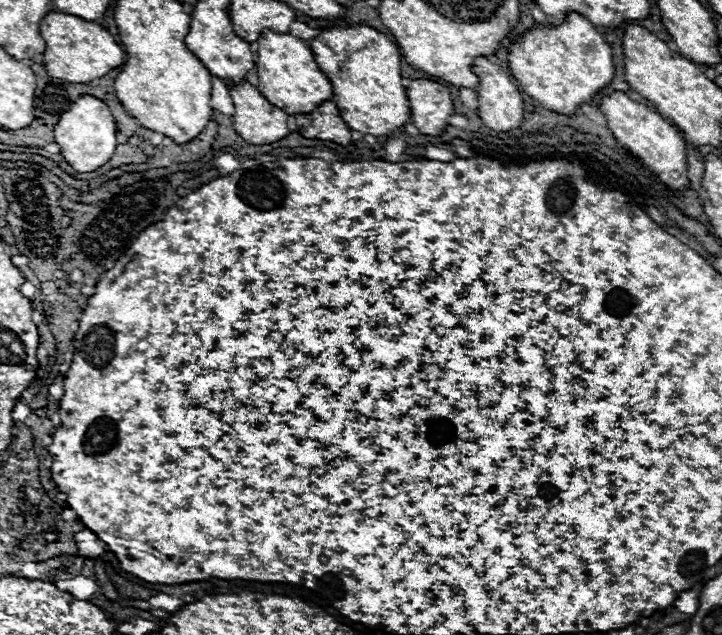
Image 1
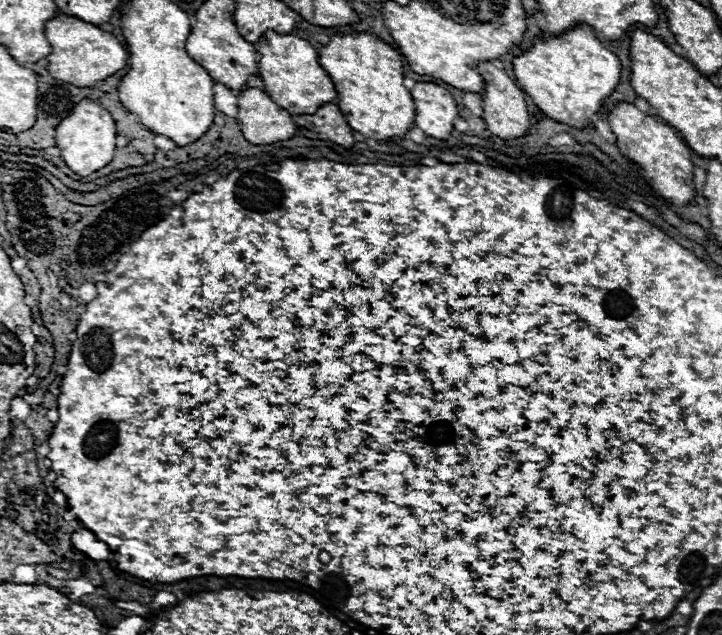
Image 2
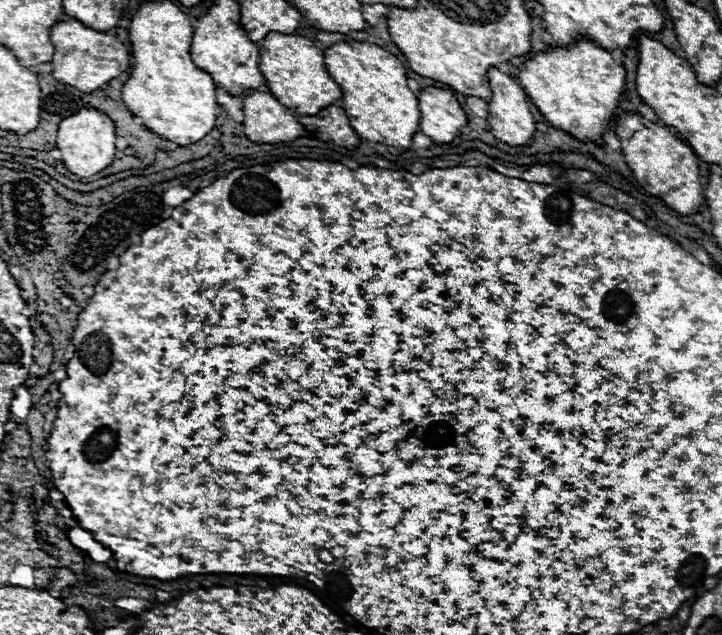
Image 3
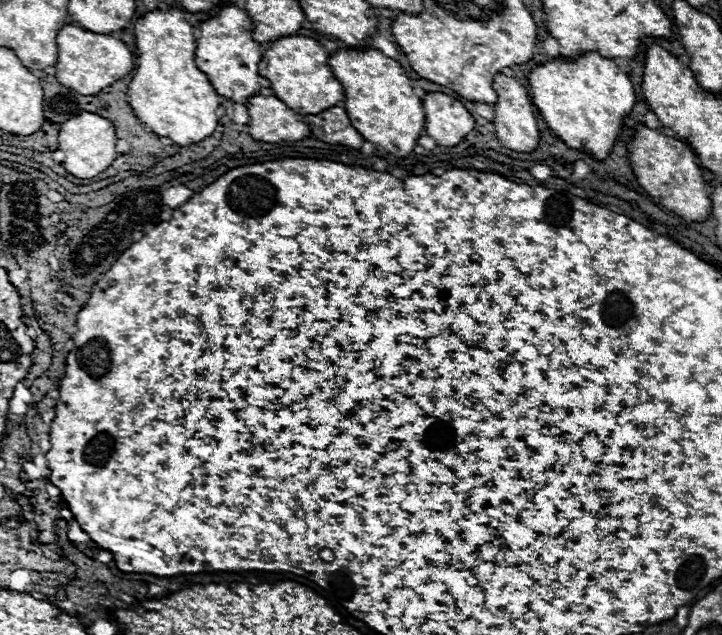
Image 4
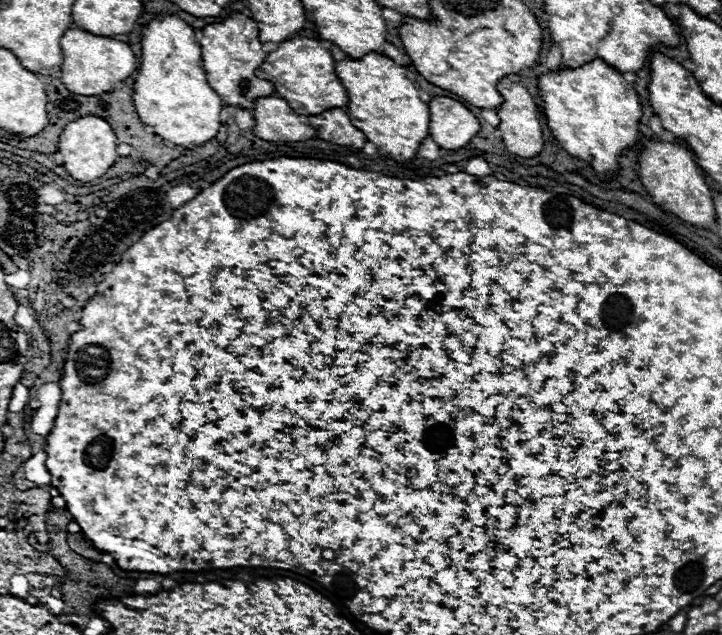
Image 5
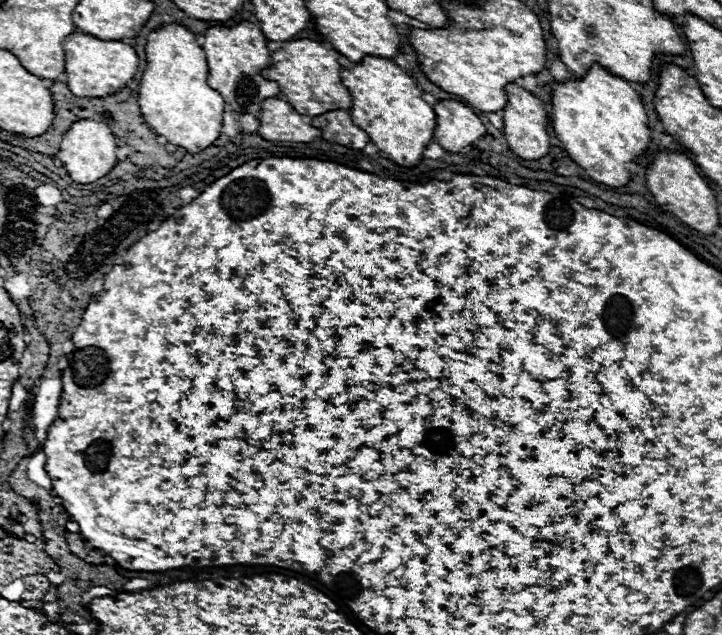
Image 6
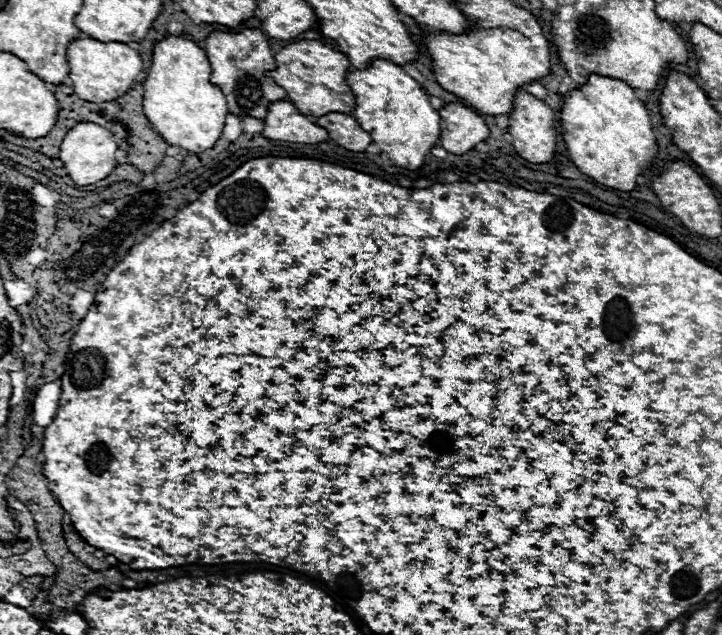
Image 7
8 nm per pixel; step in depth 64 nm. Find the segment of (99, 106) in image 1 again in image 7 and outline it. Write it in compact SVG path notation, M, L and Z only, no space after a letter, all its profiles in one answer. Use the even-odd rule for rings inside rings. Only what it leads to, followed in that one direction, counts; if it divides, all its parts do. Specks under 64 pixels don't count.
M80 122L64 136L58 158L64 162L68 176L78 186L88 186L88 184L96 184L100 180L108 178L110 172L118 166L116 150L118 150L118 146L116 146L114 134L110 130L106 130L94 122Z

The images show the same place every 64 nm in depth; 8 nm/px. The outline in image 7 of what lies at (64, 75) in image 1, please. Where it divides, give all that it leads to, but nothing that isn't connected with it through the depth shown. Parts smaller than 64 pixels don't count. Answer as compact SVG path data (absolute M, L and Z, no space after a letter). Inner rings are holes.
M78 38L68 46L68 64L70 64L70 80L74 84L74 92L88 102L106 102L116 100L118 96L132 90L138 74L144 70L144 62L140 52L132 50L122 42L98 42L94 38Z

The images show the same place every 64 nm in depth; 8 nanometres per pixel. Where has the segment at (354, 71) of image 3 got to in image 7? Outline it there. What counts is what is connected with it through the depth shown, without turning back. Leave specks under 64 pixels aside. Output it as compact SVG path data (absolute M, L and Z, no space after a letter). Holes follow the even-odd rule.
M374 60L366 70L348 72L346 82L356 96L354 118L370 132L374 144L378 144L396 166L408 170L420 168L440 136L440 116L430 106L430 96L424 88L408 76L402 66L388 60Z

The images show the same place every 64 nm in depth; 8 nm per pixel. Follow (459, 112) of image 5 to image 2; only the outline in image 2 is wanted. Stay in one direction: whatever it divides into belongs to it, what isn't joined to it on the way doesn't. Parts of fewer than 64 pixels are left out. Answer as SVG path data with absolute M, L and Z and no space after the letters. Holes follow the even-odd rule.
M416 82L412 90L412 98L416 104L416 120L414 124L426 134L436 140L450 138L454 130L458 114L458 106L452 94L432 82Z

